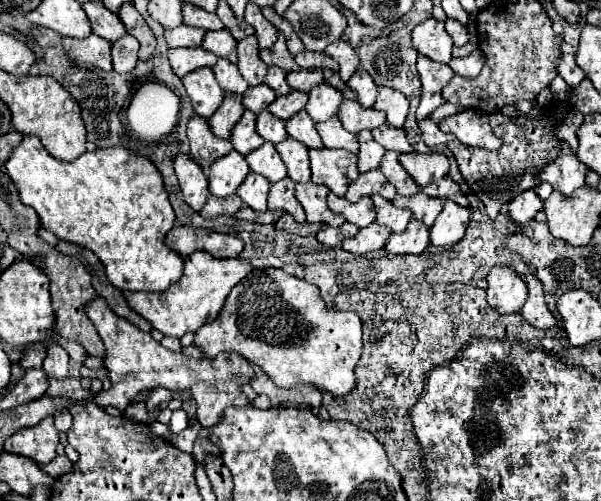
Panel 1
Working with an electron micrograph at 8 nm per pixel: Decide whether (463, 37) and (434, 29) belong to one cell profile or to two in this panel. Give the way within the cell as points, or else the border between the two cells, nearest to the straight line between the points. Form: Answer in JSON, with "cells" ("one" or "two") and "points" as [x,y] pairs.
{"cells":"two","points":[[445,22],[445,30],[447,30],[449,36],[451,36],[454,47]]}

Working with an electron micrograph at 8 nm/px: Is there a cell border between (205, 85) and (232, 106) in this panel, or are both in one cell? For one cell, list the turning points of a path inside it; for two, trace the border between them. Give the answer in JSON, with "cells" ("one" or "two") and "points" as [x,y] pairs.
{"cells":"two","points":[[208,119],[211,118],[211,116],[213,116],[213,114],[217,111],[217,108],[219,108],[219,106],[223,103],[225,92]]}

